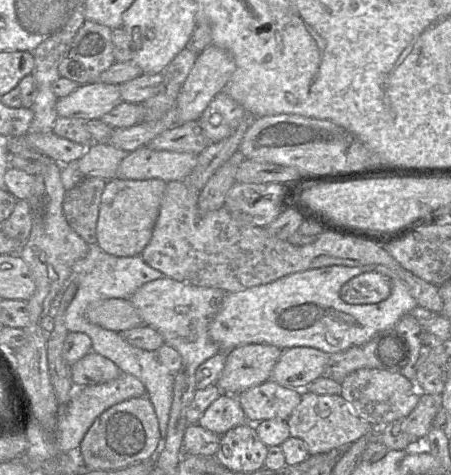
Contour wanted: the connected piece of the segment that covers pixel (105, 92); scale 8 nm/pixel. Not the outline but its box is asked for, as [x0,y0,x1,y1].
[56,82,123,119]

